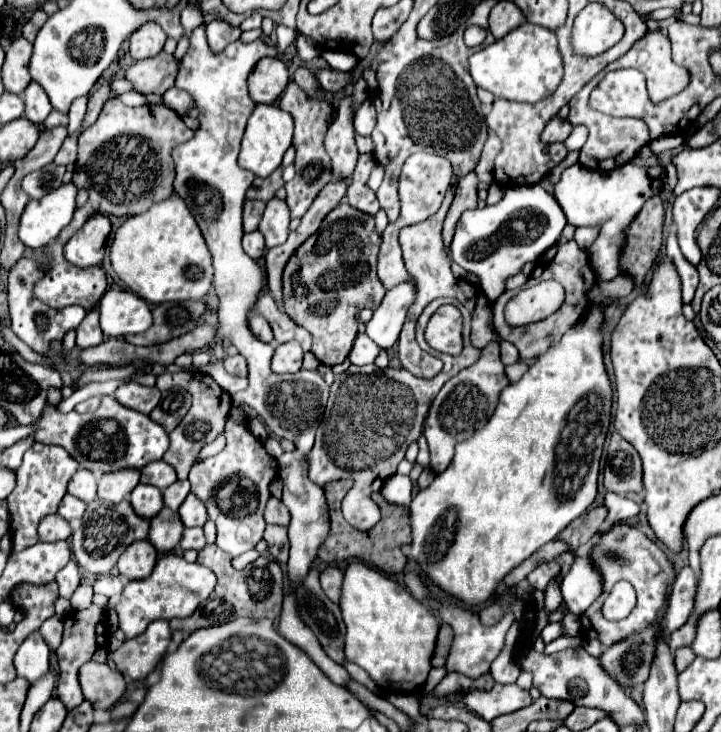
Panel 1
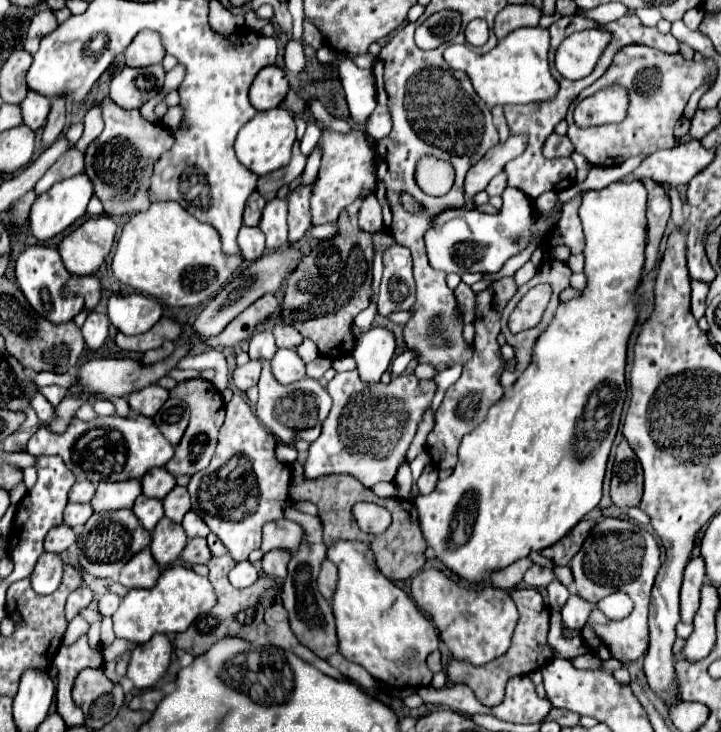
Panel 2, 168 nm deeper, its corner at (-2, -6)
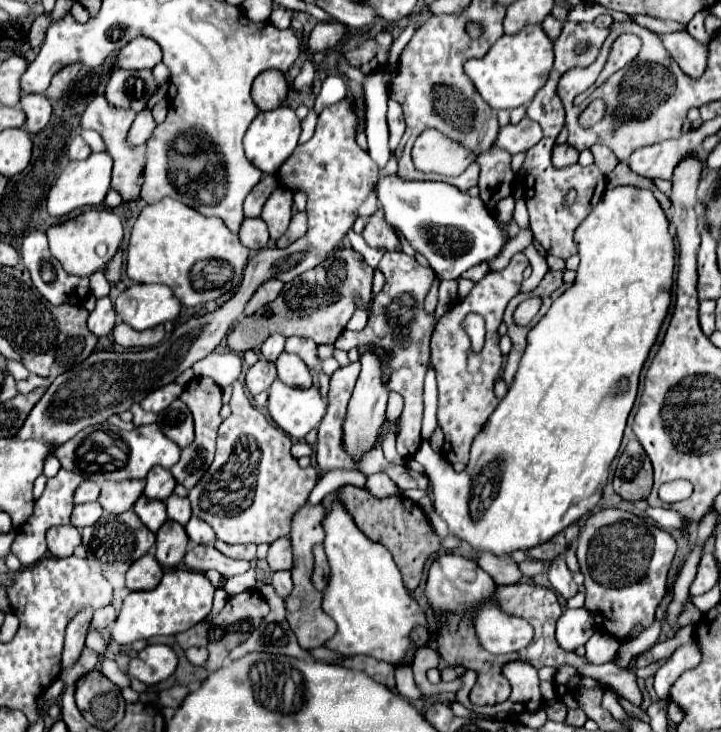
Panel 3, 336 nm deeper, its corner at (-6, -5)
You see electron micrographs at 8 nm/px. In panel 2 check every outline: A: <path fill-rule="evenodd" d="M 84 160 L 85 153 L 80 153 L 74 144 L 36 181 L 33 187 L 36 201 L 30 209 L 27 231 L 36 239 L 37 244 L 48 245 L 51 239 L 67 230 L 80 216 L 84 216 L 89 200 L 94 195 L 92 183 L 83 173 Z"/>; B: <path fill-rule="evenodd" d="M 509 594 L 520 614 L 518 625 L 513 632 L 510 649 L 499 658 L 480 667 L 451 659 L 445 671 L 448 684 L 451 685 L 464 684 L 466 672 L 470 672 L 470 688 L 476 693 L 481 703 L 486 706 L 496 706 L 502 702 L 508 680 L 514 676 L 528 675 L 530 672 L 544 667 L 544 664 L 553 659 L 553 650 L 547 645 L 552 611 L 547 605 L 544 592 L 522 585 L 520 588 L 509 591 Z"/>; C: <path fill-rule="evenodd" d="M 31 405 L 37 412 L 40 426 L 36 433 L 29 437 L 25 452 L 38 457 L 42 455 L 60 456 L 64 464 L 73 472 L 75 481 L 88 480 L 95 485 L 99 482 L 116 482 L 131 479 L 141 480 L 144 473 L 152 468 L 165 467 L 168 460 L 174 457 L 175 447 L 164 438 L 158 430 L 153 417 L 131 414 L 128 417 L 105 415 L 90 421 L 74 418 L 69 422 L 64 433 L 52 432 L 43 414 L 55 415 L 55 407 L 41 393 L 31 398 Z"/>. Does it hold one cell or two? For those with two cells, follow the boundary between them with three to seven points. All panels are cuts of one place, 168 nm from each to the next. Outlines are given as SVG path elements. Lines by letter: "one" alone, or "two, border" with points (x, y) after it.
A: two, border (82, 173), (77, 173), (57, 181), (43, 194), (36, 197)
B: one
C: one

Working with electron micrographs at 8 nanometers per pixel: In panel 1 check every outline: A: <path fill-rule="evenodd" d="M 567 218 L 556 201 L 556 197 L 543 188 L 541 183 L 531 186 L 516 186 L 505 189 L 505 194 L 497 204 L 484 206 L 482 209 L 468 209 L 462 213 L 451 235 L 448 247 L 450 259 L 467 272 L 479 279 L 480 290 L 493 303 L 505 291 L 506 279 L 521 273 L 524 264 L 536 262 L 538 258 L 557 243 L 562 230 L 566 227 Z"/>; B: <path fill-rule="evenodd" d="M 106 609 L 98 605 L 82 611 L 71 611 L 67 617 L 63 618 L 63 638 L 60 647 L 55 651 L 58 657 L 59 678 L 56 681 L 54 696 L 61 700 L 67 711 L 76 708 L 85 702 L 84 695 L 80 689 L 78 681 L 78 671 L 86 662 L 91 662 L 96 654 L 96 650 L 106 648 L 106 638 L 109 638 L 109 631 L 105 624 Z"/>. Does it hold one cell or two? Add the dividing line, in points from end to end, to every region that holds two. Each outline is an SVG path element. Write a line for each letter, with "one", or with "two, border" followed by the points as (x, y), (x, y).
A: one
B: one

